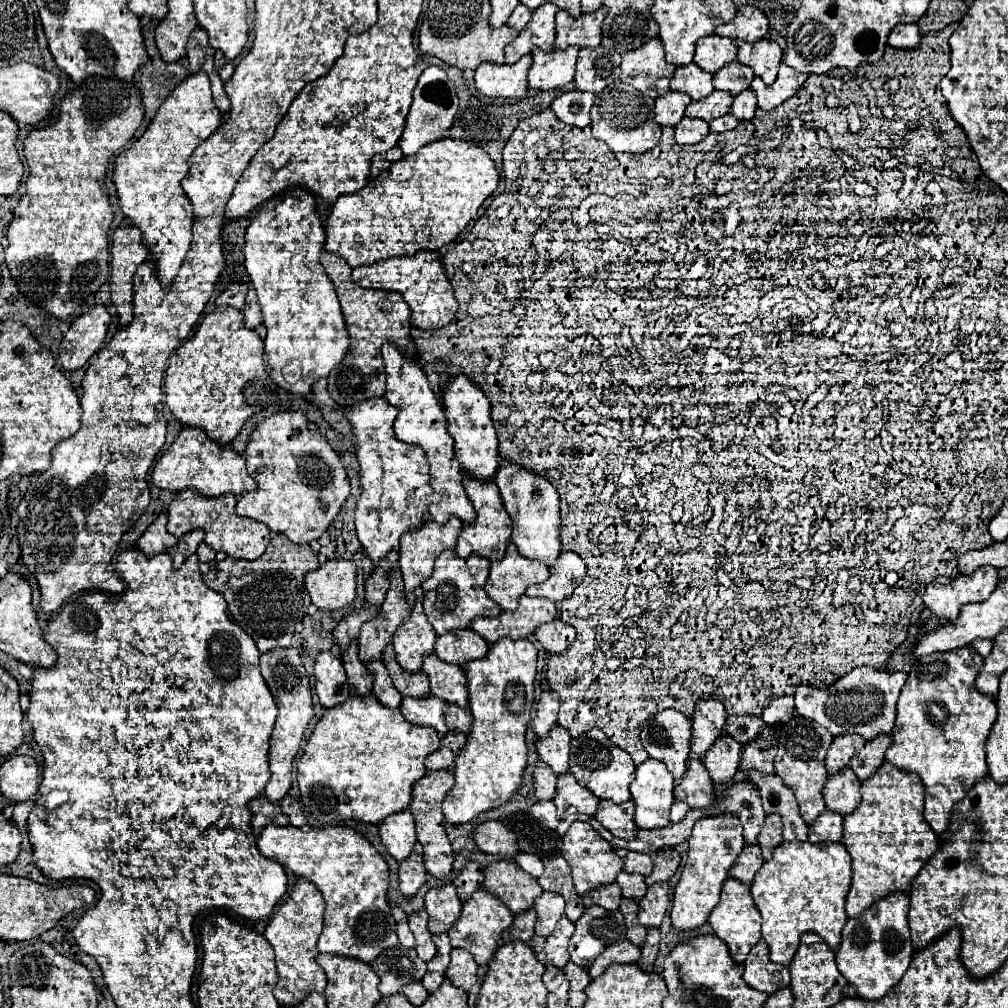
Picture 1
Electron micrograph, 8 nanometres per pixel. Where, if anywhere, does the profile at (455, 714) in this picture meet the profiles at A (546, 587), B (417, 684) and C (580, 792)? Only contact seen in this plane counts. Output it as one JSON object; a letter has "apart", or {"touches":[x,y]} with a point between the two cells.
{"A":"apart","B":"apart","C":"apart"}

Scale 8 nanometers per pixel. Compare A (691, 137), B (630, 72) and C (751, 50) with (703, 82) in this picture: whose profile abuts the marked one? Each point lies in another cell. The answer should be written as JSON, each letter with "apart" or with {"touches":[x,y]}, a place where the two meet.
{"A":"apart","B":{"touches":[671,78]},"C":"apart"}

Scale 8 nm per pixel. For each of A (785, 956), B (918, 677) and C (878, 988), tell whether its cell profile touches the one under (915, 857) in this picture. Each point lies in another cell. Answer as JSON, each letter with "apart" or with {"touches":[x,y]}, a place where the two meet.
{"A":{"touches":[851,866]},"B":{"touches":[923,791]},"C":{"touches":[877,900]}}

